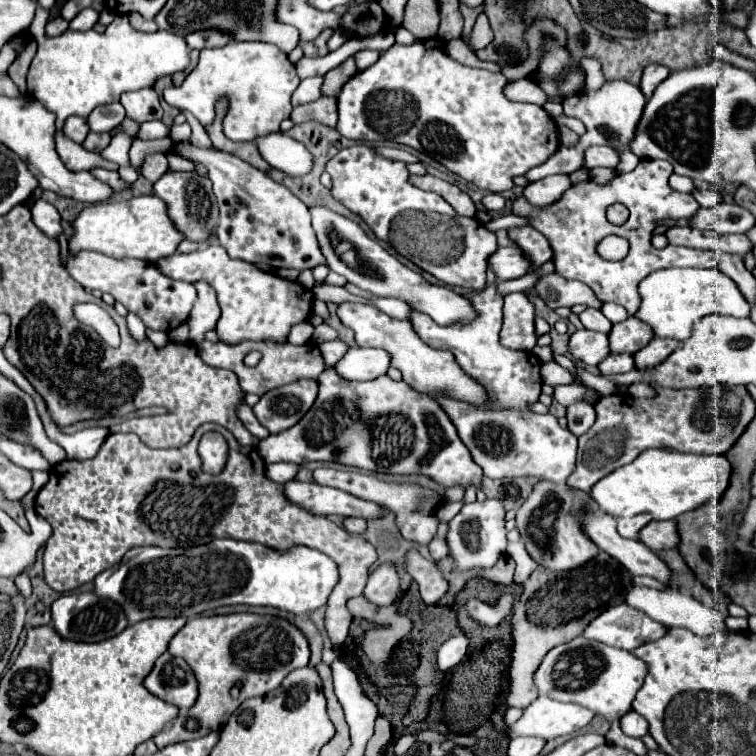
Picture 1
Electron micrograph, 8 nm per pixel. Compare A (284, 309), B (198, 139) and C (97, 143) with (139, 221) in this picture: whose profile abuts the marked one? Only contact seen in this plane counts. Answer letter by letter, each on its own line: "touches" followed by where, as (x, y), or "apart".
A: touches (164, 257)
B: apart
C: apart

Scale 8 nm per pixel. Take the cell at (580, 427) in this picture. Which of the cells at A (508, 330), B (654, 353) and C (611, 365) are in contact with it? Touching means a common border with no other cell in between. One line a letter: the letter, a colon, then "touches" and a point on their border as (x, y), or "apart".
A: apart
B: apart
C: apart

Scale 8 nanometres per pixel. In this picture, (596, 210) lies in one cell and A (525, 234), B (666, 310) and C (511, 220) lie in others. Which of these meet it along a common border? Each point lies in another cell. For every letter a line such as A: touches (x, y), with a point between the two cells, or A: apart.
A: touches (545, 238)
B: touches (663, 269)
C: touches (522, 214)

